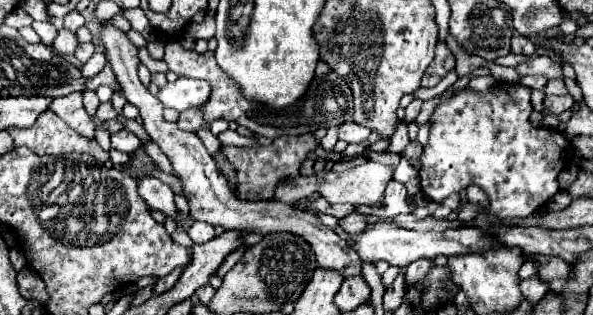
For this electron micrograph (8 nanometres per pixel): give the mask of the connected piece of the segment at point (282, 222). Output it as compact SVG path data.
M104 20L104 22L100 22L98 38L104 44L106 58L112 64L112 70L116 74L118 84L122 86L122 92L124 92L126 100L140 110L144 130L160 146L160 150L168 156L168 160L172 162L172 168L178 174L178 178L180 178L180 182L182 182L182 186L184 186L184 190L188 194L190 218L208 222L212 226L220 224L226 230L248 230L248 232L262 232L262 234L270 234L270 232L298 234L300 238L306 238L306 242L310 242L310 248L316 254L318 266L328 268L328 270L338 270L344 278L360 274L362 262L360 262L358 254L334 230L324 226L318 220L316 214L302 212L302 210L298 210L294 206L288 206L288 204L282 204L278 200L260 200L260 202L242 202L242 200L238 200L230 192L230 188L226 184L226 178L216 172L214 160L206 152L200 138L194 132L184 132L176 124L164 120L162 102L158 102L158 98L152 96L148 92L148 88L138 80L138 64L140 64L138 48L130 42L126 32L112 26L112 20Z

